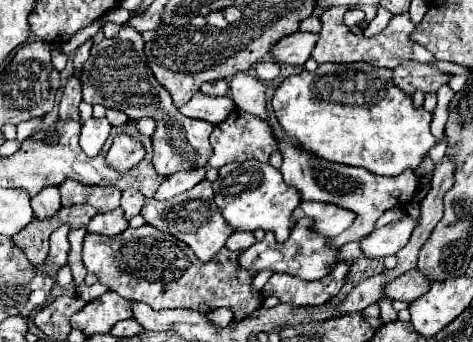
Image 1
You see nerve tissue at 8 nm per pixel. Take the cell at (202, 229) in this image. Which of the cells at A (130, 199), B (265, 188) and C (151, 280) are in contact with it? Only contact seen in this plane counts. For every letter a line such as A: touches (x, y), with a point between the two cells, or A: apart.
A: touches (142, 205)
B: touches (220, 209)
C: touches (185, 243)

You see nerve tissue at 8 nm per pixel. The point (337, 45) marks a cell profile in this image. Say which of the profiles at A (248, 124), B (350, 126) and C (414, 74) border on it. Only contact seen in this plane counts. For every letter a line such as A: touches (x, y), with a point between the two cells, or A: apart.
A: apart
B: touches (355, 62)
C: touches (410, 61)

